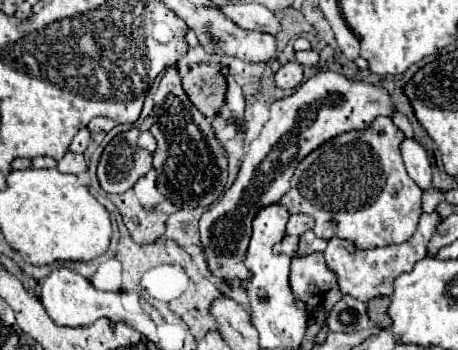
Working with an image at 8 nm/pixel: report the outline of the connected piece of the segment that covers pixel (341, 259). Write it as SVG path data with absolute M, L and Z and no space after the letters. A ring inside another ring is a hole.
M423 213L419 219L419 227L415 231L415 235L401 243L401 245L387 245L387 247L375 247L375 249L355 249L353 243L333 237L327 243L325 249L325 263L327 267L337 275L339 279L339 289L343 295L351 295L363 303L367 303L373 297L381 297L381 295L391 295L393 293L393 281L397 275L411 271L413 265L427 257L427 243L431 239L431 235L435 233L435 227L439 223L439 215L437 213Z

